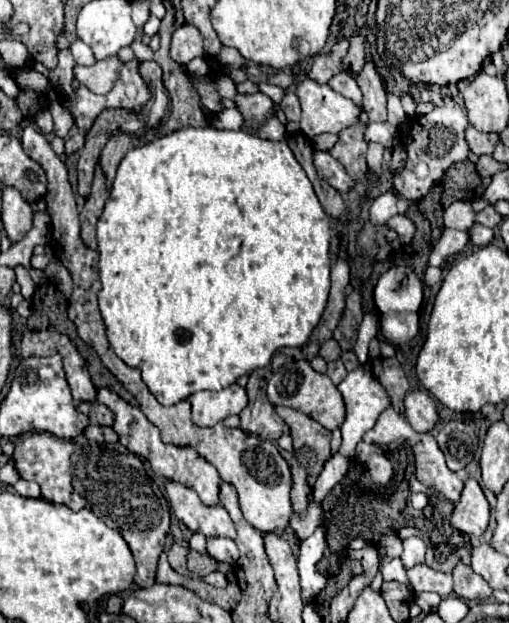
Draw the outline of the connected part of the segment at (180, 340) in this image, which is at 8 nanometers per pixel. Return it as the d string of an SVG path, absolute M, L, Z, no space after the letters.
M184 127L126 153L110 189L104 213L98 221L98 269L102 291L98 303L106 323L108 341L114 353L142 373L142 381L162 405L174 405L196 391L220 391L236 383L240 375L266 367L280 347L302 347L318 325L330 291L331 260L328 255L332 237L330 217L318 203L310 179L294 159L290 147L278 141L264 141L244 131L224 131L214 127Z

